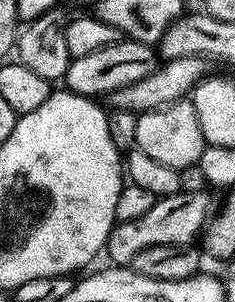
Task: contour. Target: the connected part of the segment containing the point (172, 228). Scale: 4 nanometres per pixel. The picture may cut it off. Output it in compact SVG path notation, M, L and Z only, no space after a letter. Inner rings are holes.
M204 192L161 196L156 204L142 218L130 222L117 222L112 225L108 236L106 256L116 266L131 265L134 254L146 250L146 246L168 246L170 244L192 244L204 232L209 219L208 200Z

